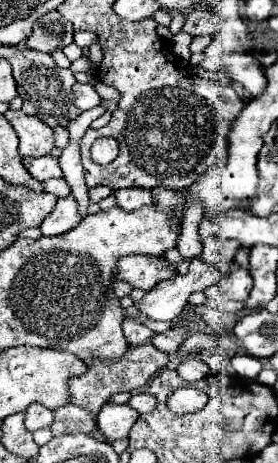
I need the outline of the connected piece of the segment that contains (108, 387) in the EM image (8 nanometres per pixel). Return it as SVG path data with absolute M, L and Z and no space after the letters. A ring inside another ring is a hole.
M140 345L140 347L128 347L126 355L118 361L90 361L88 363L88 373L82 375L82 377L74 377L70 379L70 397L72 397L72 403L92 411L94 415L100 413L100 407L106 403L106 399L114 393L120 393L120 391L142 391L148 381L158 373L162 371L164 367L168 365L168 355L158 351L154 345Z

